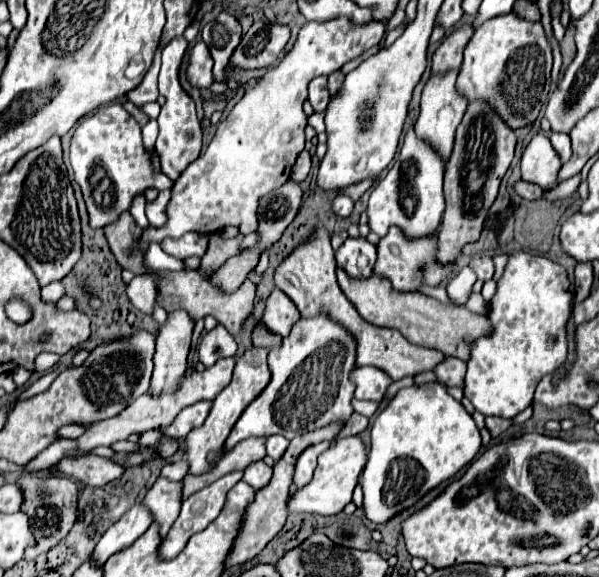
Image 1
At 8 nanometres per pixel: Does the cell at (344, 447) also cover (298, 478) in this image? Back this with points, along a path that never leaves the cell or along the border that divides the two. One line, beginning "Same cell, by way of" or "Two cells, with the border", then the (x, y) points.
Two cells, with the border (297, 488), (303, 487), (309, 482), (318, 466), (318, 457), (334, 444), (334, 440)

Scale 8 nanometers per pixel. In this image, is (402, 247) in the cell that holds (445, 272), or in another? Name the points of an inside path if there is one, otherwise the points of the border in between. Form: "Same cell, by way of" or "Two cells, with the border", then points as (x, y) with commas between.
Same cell, by way of (426, 256)

